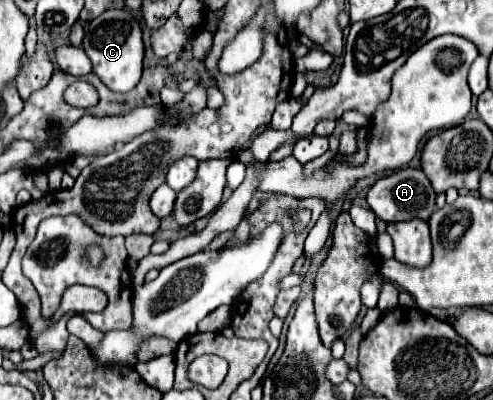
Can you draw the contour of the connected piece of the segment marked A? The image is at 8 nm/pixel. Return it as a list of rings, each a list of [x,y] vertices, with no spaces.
[[[412,167],[398,169],[392,175],[386,175],[386,177],[378,179],[366,195],[366,201],[368,201],[370,209],[376,213],[376,217],[380,217],[386,223],[410,221],[414,217],[418,217],[422,221],[428,221],[432,211],[434,211],[434,199],[436,199],[436,193],[434,193],[428,177],[424,175],[424,171],[422,169],[412,169]]]

